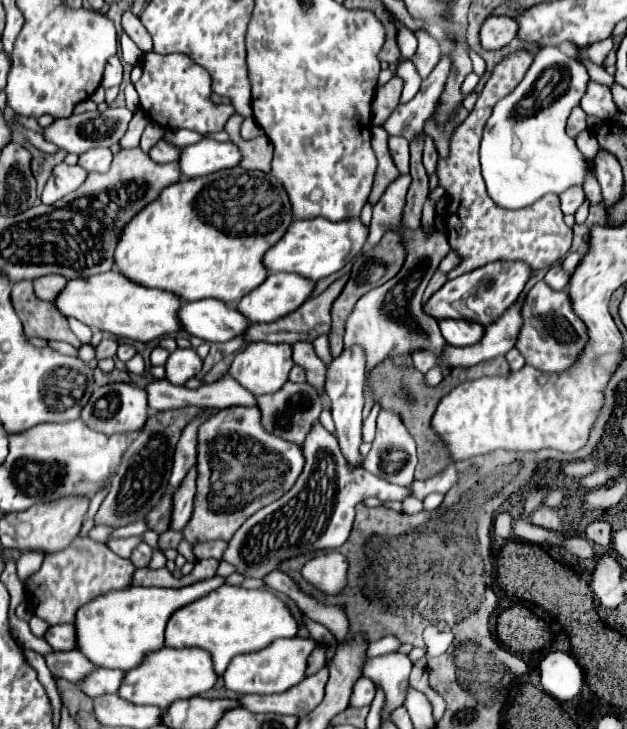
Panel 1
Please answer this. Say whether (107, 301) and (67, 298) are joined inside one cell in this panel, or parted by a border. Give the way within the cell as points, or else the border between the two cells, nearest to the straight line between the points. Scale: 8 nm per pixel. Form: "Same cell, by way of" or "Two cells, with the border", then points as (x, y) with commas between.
Same cell, by way of (87, 299)

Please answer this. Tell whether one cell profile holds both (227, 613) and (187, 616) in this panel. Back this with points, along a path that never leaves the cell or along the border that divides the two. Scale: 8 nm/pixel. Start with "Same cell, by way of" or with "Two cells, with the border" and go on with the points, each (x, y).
Same cell, by way of (205, 630)

